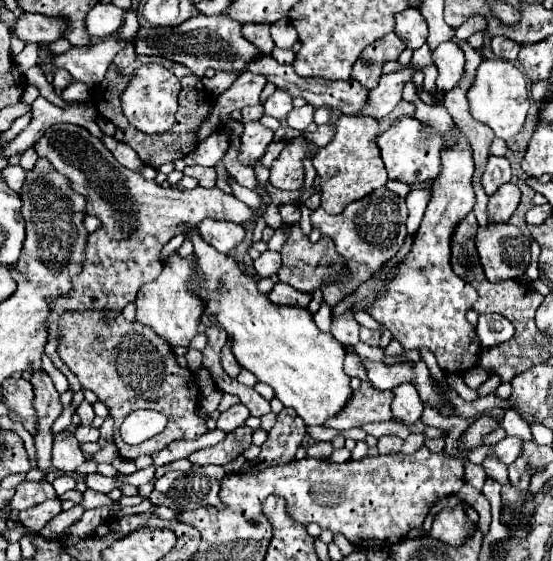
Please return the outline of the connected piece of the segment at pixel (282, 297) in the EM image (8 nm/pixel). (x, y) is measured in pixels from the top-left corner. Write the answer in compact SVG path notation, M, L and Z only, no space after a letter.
M277 283L273 291L269 293L269 299L277 305L297 305L297 307L307 307L313 299L313 293L303 293L299 289L293 289L287 283Z

